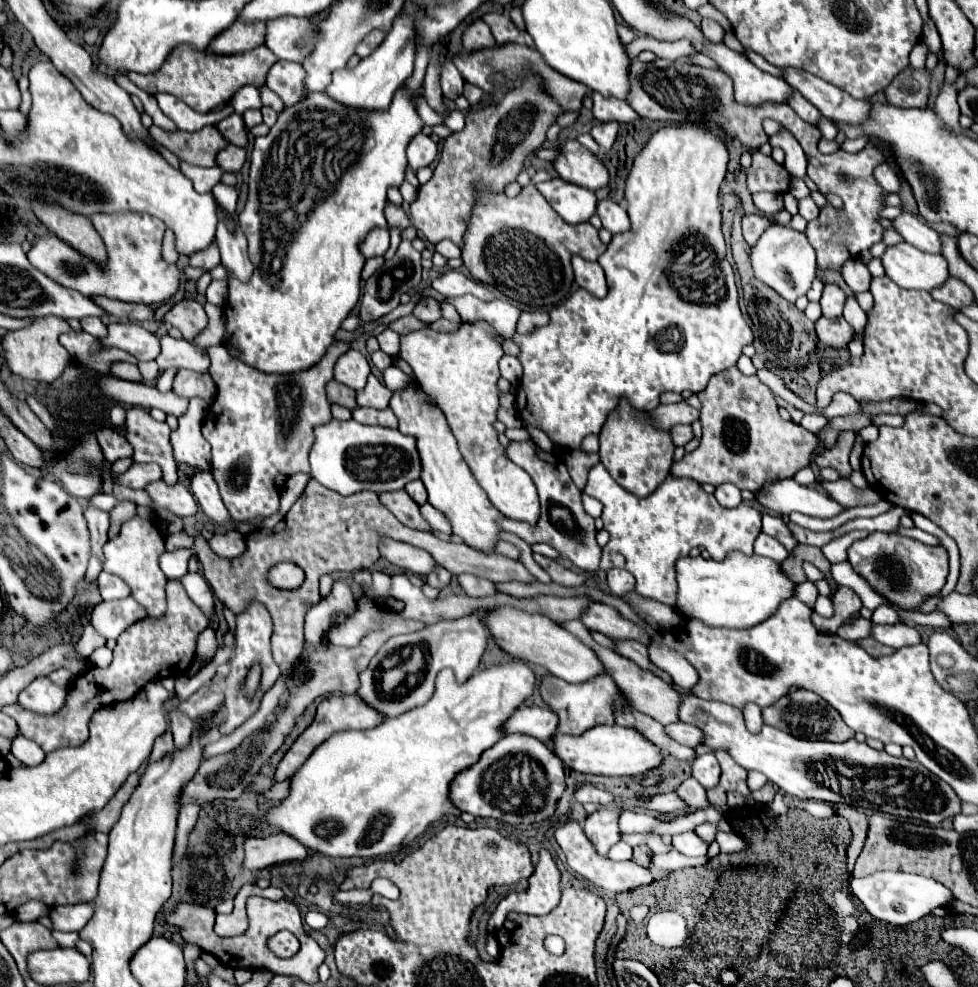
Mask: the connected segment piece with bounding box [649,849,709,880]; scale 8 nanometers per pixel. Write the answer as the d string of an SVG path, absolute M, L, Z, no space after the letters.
M673 849L666 854L653 855L649 870L654 880L660 880L668 878L669 872L680 870L685 867L702 866L708 861L709 859L707 856L689 858Z

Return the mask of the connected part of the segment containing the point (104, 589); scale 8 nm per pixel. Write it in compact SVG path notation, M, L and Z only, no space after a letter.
M100 575L98 577L98 589L104 601L124 599L130 595L128 587L122 583L122 579L116 579L116 575Z

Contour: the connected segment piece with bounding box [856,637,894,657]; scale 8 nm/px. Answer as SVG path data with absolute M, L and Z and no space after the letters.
M866 637L866 639L858 639L856 643L860 643L860 647L862 649L866 649L872 657L882 657L882 655L890 655L890 653L894 653L894 649L890 649L890 647L884 647L880 641L876 641L874 637Z

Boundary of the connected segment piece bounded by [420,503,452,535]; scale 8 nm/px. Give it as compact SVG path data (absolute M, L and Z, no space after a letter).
M430 503L422 505L420 507L420 513L422 513L422 517L428 521L428 525L432 527L434 533L442 533L442 535L450 535L450 533L452 533L448 519L446 519L440 511L436 511Z

